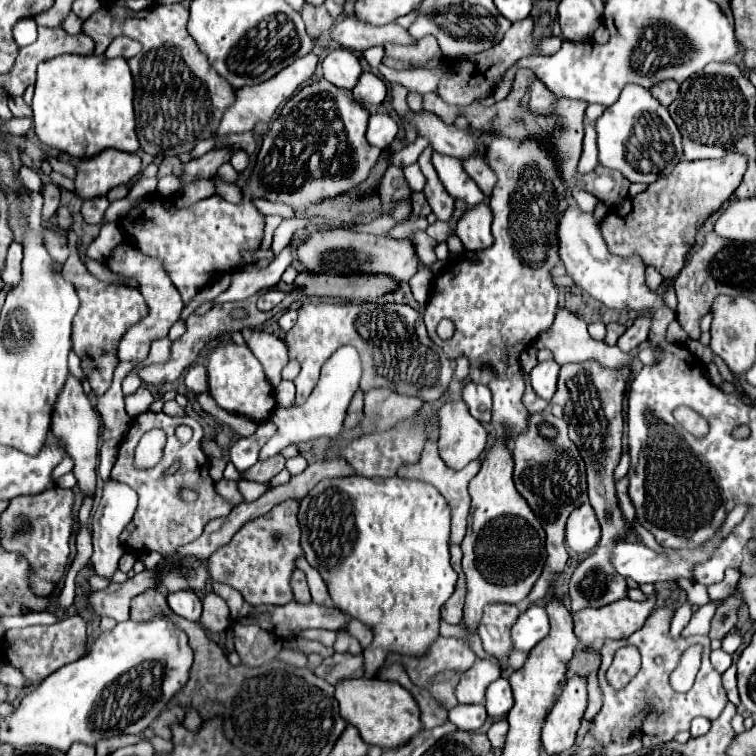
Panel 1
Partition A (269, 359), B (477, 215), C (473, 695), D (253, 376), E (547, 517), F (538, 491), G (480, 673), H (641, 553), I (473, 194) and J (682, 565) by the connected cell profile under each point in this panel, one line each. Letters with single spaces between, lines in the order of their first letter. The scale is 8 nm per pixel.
A
B
C G
D
E F
H J
I

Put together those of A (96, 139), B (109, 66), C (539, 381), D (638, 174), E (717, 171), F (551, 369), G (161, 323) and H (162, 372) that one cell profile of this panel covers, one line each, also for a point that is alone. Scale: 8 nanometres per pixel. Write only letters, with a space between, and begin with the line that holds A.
A B
C F
D
E
G
H

